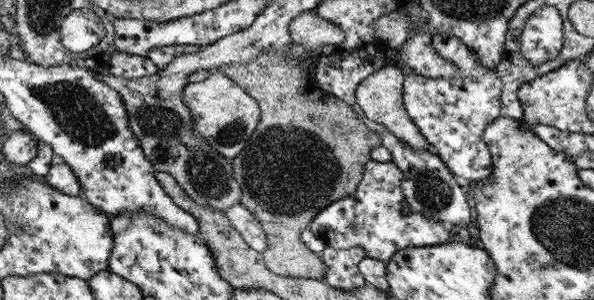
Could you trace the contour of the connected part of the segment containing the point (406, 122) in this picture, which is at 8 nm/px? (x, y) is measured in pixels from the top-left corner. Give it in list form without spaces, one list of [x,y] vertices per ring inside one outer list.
[[[388,64],[386,67],[381,67],[368,74],[364,82],[356,87],[356,102],[361,106],[366,118],[384,126],[410,148],[434,152],[433,146],[424,138],[419,127],[415,125],[410,114],[407,113],[406,105],[403,103],[403,84],[403,72],[395,65]]]

